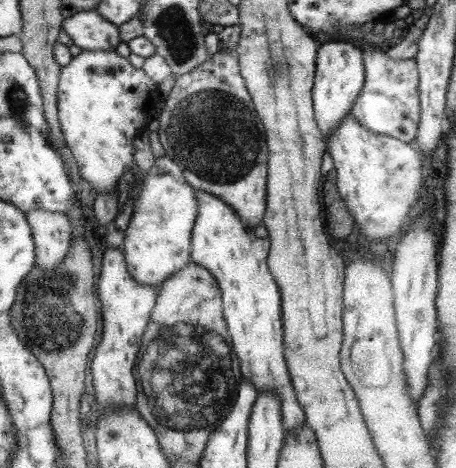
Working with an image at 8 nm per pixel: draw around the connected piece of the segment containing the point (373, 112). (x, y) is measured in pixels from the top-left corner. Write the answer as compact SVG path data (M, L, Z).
M362 46L362 63L364 81L357 98L355 98L350 115L361 125L361 128L373 134L390 136L404 142L413 144L419 124L420 102L418 95L418 70L413 59L394 59L388 57L384 50L371 46Z

